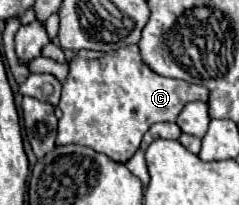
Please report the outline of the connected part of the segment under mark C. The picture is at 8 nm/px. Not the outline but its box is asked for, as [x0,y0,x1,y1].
[56,44,208,162]

